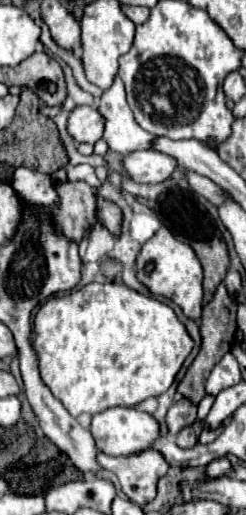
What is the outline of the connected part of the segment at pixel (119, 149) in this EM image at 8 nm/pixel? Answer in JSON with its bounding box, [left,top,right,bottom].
[98,77,156,155]

